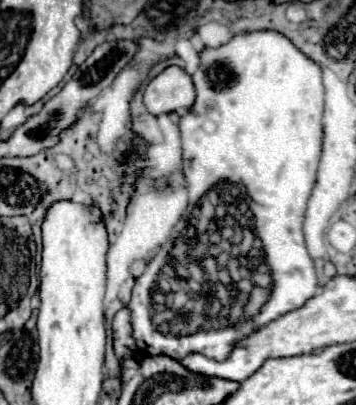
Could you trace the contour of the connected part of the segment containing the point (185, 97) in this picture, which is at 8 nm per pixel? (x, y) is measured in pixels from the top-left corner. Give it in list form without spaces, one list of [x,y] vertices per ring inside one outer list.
[[[179,66],[161,70],[143,92],[143,104],[155,116],[163,112],[185,112],[193,106],[193,100],[195,88],[191,76]]]

